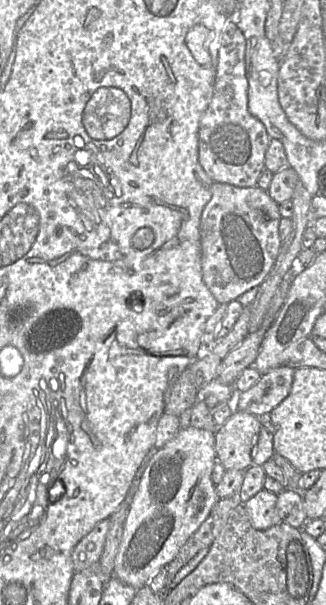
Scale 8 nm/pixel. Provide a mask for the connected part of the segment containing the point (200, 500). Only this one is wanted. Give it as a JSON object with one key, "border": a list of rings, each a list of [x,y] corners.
{"border":[[[196,427],[181,428],[172,440],[154,453],[129,506],[115,558],[114,577],[139,589],[148,585],[157,572],[175,558],[220,499],[216,493],[216,485],[212,481],[212,471],[216,462],[215,431]]]}

